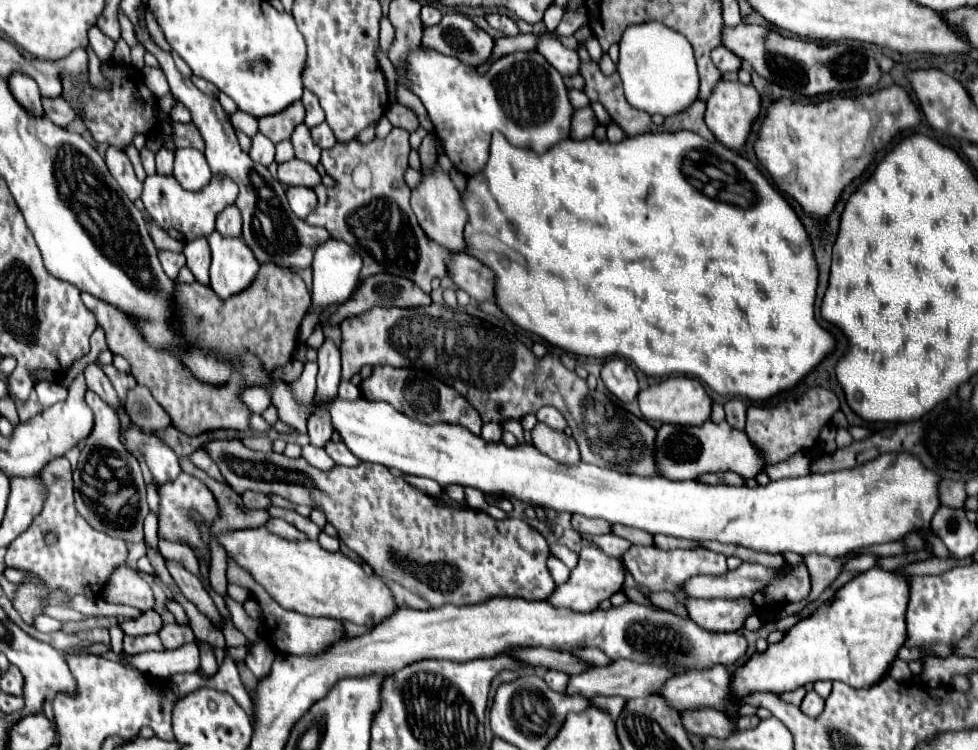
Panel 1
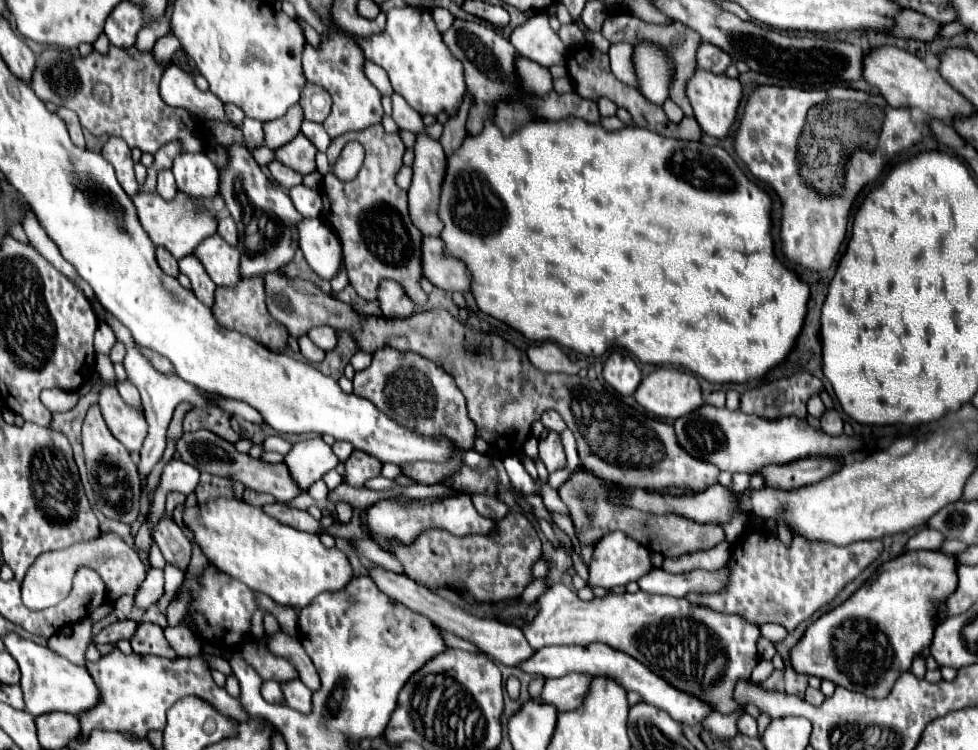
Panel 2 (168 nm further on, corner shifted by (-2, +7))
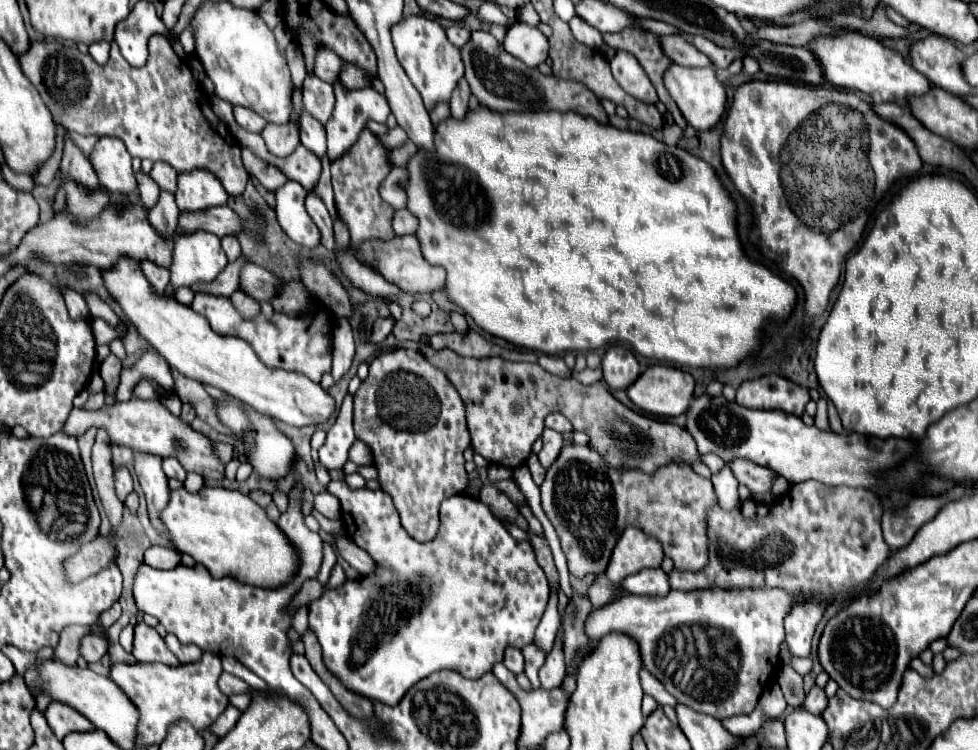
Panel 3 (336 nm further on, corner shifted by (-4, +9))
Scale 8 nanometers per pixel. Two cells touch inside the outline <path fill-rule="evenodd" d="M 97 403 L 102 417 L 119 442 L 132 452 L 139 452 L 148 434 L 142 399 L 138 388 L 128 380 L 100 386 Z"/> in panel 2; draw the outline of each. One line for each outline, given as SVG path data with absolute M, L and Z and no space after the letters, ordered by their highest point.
M128 380L120 381L117 382L115 387L117 388L118 393L120 393L122 400L124 400L124 403L138 411L143 411L140 393L132 382Z
M115 385L100 386L97 403L110 433L130 453L139 452L149 428L144 413L124 403Z

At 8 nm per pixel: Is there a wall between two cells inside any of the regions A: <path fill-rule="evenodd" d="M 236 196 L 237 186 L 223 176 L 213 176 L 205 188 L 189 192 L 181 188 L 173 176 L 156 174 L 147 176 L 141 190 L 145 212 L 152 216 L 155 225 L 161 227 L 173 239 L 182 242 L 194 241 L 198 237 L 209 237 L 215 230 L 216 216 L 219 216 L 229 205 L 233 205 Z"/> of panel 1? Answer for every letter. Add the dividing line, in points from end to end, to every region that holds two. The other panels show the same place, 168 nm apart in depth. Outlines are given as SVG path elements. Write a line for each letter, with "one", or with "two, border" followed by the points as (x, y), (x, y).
A: one

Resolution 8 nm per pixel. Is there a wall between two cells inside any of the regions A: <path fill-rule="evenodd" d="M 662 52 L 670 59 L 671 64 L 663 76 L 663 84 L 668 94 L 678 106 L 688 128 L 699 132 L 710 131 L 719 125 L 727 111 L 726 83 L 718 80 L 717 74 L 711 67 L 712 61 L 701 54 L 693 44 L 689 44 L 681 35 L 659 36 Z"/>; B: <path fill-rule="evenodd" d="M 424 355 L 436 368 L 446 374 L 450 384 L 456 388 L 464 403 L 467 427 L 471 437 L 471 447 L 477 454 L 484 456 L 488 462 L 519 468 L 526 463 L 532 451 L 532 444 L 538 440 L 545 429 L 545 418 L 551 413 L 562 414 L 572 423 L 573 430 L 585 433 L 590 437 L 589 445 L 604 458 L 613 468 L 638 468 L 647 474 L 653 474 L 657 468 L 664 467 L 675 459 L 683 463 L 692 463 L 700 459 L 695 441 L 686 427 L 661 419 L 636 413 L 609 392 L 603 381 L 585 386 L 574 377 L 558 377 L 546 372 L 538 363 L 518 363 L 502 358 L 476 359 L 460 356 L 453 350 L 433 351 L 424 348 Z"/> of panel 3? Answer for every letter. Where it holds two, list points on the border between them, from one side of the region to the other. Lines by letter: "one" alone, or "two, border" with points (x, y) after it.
A: two, border (671, 63), (691, 66), (710, 67)
B: one

